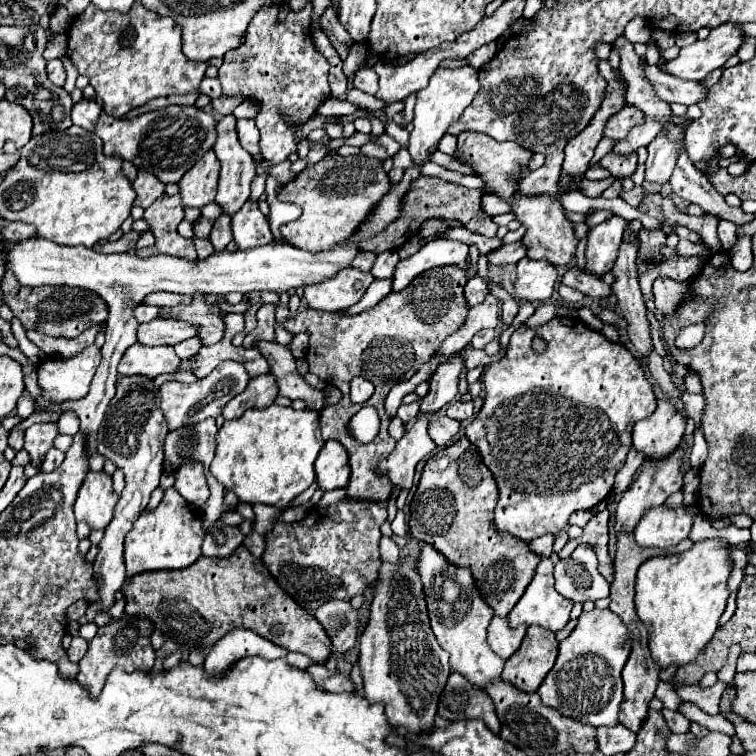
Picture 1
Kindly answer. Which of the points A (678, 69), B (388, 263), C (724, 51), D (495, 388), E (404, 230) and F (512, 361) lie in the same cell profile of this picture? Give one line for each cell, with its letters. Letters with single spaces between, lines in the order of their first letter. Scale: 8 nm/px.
A C
B
D F
E

